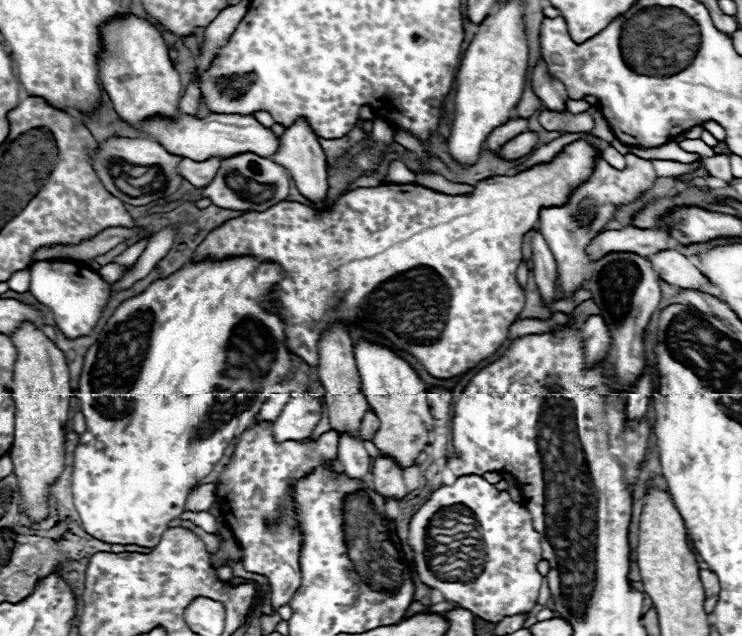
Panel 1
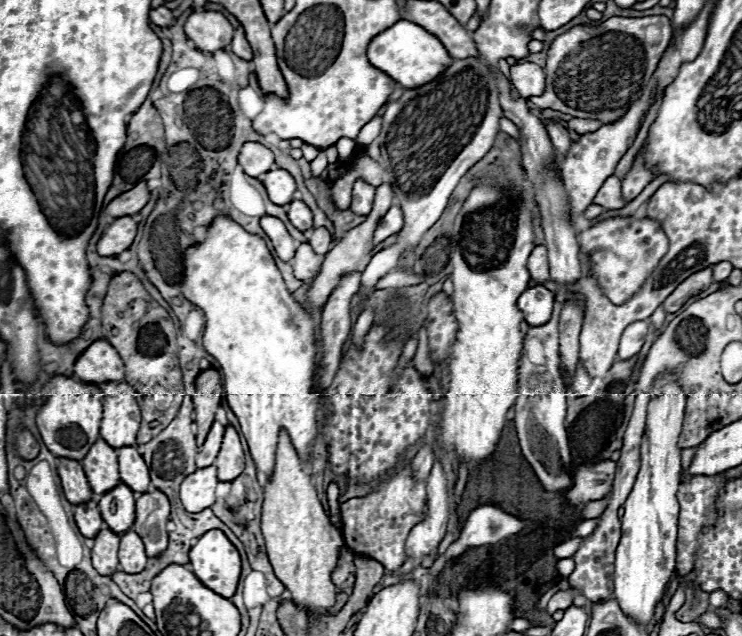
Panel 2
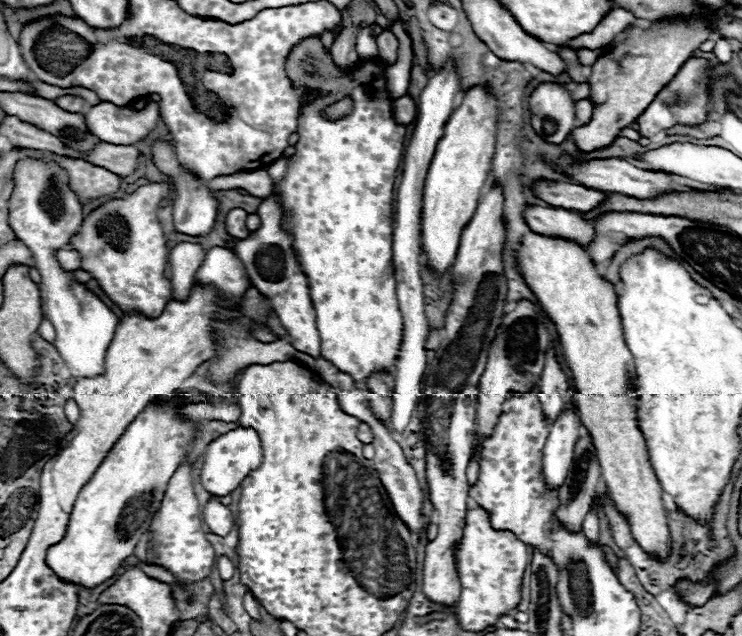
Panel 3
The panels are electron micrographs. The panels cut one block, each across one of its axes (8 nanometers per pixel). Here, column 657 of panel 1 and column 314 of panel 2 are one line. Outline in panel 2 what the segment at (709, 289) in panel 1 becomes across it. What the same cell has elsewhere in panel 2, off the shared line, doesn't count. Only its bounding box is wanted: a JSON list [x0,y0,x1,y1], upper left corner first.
[290,242,322,280]

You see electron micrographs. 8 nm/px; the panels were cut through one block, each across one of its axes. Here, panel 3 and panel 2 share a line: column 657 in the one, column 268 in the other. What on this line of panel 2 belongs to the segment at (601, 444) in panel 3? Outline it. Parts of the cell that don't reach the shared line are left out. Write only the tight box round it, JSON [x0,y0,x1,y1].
[261,430,344,614]

